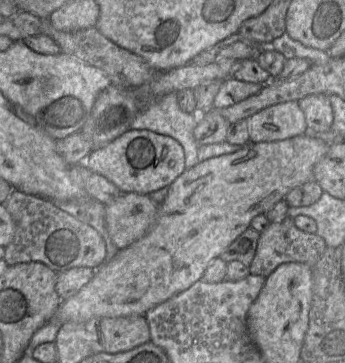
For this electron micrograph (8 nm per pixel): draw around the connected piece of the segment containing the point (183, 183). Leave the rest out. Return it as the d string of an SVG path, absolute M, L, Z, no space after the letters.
M307 132L302 135L290 137L284 140L273 142L248 142L243 145L239 150L224 154L216 157L209 158L204 161L198 162L191 168L186 169L168 186L168 193L164 201L159 204L156 220L145 236L135 241L130 246L119 250L119 252L109 261L106 261L95 271L92 279L85 284L77 293L68 299L63 300L56 309L53 320L64 322L86 322L92 318L104 317L126 317L133 315L143 315L152 308L161 304L162 302L170 299L176 294L185 291L198 280L203 278L203 275L211 263L211 261L221 254L231 245L231 243L241 235L250 225L252 219L258 214L266 213L277 202L285 199L285 196L295 187L298 187L306 182L313 180L313 168L315 164L325 155L329 145L320 138L316 137L313 133Z

